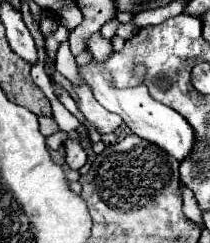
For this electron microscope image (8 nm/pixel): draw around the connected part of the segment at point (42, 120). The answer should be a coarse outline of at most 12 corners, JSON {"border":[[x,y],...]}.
{"border":[[39,117],[40,132],[48,137],[60,130],[53,118]]}

